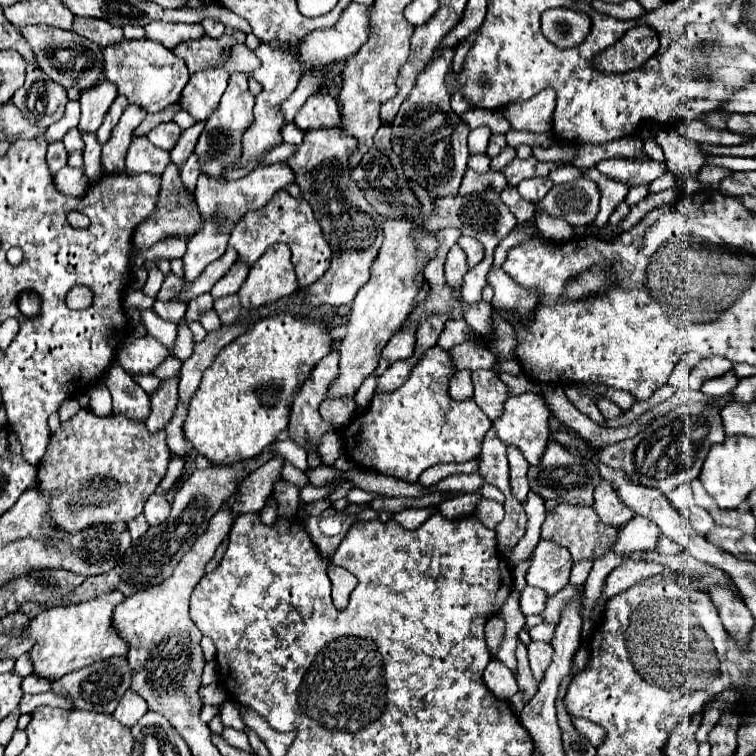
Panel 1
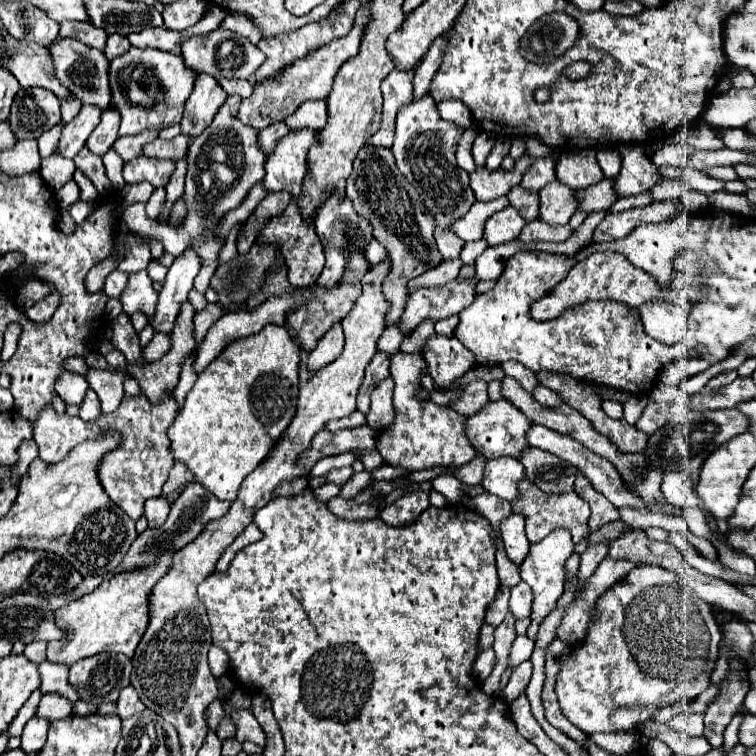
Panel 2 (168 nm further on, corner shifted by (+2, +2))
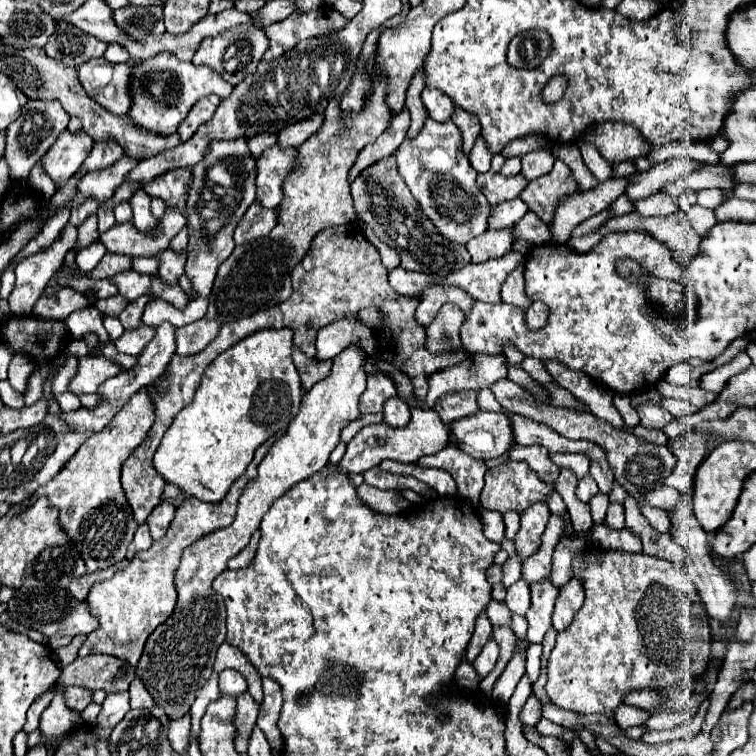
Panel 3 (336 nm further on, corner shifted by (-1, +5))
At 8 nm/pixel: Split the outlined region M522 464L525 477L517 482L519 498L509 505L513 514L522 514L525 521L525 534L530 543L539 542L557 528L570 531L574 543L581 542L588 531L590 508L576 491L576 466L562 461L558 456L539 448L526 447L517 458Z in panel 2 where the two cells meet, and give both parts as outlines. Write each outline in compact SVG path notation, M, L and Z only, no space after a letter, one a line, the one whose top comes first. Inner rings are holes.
M526 447L517 458L525 478L546 494L567 494L574 491L576 466L539 448Z
M527 478L517 482L519 498L511 500L509 505L513 514L522 514L525 521L525 534L530 543L539 542L557 528L566 528L570 531L574 543L581 542L588 531L590 508L576 491L567 494L546 494L539 490Z

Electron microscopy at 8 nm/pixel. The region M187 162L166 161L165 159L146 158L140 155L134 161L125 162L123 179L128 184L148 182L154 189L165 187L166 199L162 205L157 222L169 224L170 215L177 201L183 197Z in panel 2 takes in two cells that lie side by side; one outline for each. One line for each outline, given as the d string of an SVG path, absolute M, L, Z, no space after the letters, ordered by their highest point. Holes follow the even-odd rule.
M140 155L139 158L134 158L134 161L124 163L123 179L128 184L148 182L154 189L161 189L168 185L174 171L175 161L147 159Z
M175 161L175 171L173 177L170 177L168 185L165 186L166 199L162 205L160 215L157 216L157 222L160 224L169 224L170 215L173 214L173 208L177 201L183 197L185 189L185 175L187 172L187 162Z

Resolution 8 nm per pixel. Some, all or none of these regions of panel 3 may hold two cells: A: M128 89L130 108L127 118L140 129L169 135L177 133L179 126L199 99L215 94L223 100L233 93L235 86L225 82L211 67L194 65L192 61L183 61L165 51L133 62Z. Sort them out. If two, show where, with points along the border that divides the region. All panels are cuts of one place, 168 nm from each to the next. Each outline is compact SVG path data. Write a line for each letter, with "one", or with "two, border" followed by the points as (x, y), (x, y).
A: one

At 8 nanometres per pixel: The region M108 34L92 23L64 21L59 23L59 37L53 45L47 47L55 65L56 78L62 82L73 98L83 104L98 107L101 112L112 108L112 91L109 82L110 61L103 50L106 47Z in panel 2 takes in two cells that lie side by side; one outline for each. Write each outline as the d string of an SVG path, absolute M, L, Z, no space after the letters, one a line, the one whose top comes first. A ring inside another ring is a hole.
M64 21L59 23L59 38L82 42L91 49L104 50L108 34L104 29L99 29L92 23L78 21Z
M56 38L53 45L47 47L55 65L56 78L62 82L73 98L83 104L98 107L101 112L112 108L112 91L109 82L110 61L103 51L91 49L82 42L71 41L71 38Z

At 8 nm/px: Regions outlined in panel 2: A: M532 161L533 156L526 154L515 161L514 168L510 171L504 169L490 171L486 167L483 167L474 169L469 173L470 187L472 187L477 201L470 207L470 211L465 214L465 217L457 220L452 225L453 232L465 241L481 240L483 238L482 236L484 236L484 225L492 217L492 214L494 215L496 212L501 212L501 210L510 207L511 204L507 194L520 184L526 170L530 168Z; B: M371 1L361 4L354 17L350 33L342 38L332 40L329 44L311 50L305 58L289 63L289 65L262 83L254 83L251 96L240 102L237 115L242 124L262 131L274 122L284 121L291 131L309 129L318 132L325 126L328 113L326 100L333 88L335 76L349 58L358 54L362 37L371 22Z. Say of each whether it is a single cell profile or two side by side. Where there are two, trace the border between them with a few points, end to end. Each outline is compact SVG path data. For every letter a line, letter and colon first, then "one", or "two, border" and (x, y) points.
A: two, border (506, 196), (501, 195), (491, 200), (477, 201)
B: two, border (325, 101), (323, 99), (306, 100), (283, 120)

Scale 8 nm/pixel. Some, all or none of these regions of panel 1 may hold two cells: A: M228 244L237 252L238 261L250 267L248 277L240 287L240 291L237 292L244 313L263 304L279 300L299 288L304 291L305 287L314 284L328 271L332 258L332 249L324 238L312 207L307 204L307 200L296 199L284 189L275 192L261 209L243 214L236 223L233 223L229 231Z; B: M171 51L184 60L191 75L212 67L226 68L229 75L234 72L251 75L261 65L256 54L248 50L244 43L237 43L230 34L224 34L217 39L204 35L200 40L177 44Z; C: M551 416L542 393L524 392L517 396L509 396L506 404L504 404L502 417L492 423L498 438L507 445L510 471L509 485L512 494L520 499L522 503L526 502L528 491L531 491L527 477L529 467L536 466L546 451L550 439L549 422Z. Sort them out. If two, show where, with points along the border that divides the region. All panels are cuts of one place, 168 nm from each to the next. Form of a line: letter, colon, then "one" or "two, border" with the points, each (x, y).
A: two, border (250, 267), (271, 244), (277, 242), (285, 243), (289, 247), (290, 260), (298, 288)
B: one
C: two, border (507, 446), (514, 445), (530, 465)

